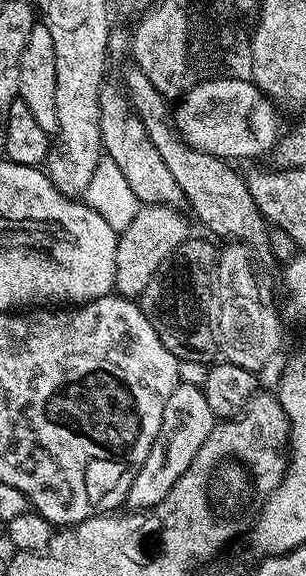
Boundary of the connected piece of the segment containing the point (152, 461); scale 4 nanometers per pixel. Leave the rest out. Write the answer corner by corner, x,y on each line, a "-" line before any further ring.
181,383
169,395
169,403
165,403
165,415
159,428
157,439
145,455
145,463
141,463
141,471
133,479
133,483
127,492
126,504
132,510
152,509
169,491
173,491
173,483
189,471
189,463
193,463
193,458
197,456
197,451
201,451
201,443
209,439
213,427
217,424
217,419
209,407
209,399
205,399
202,388
198,385
188,385

